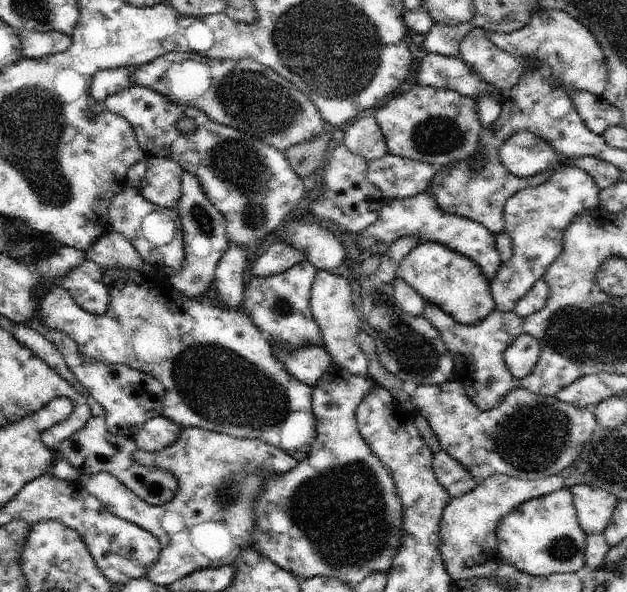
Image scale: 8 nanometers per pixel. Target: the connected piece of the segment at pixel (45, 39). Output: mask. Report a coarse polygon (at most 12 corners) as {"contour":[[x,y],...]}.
{"contour":[[19,30],[22,58],[65,53],[72,37]]}

